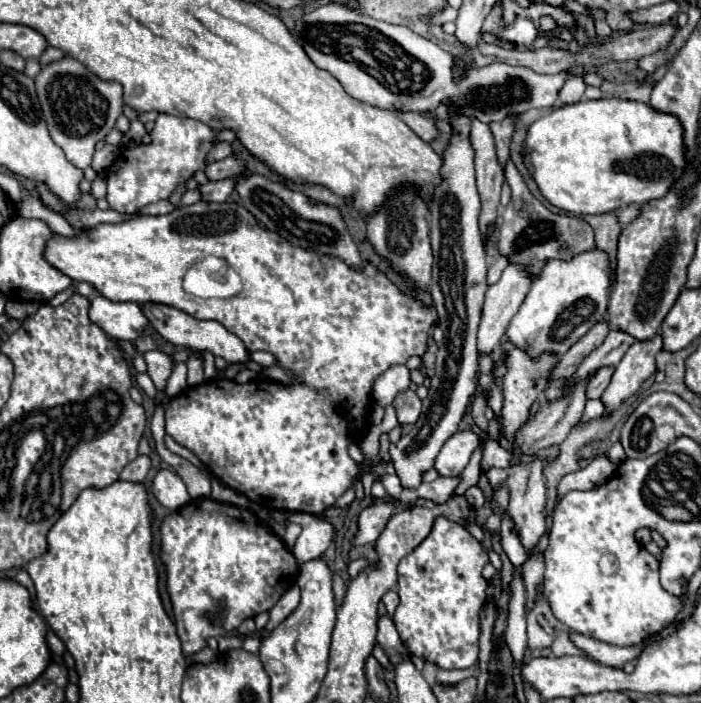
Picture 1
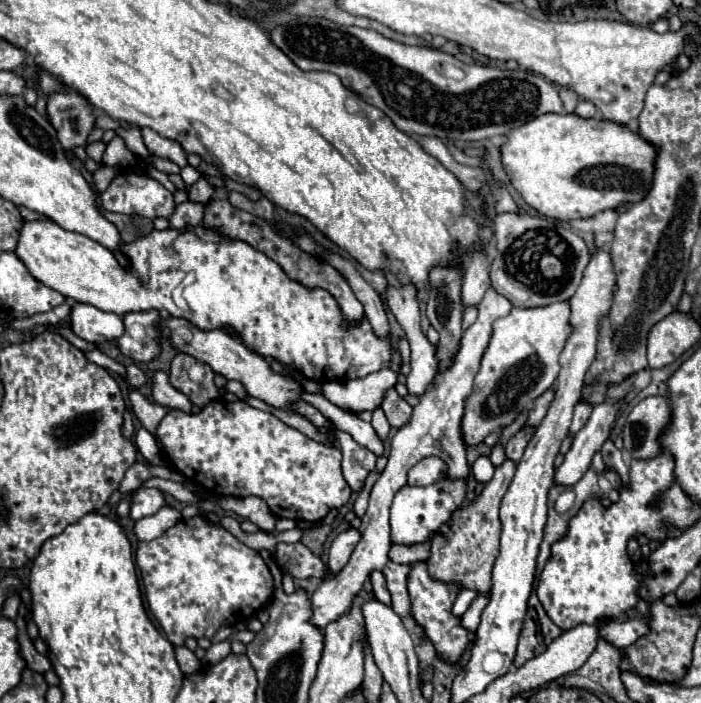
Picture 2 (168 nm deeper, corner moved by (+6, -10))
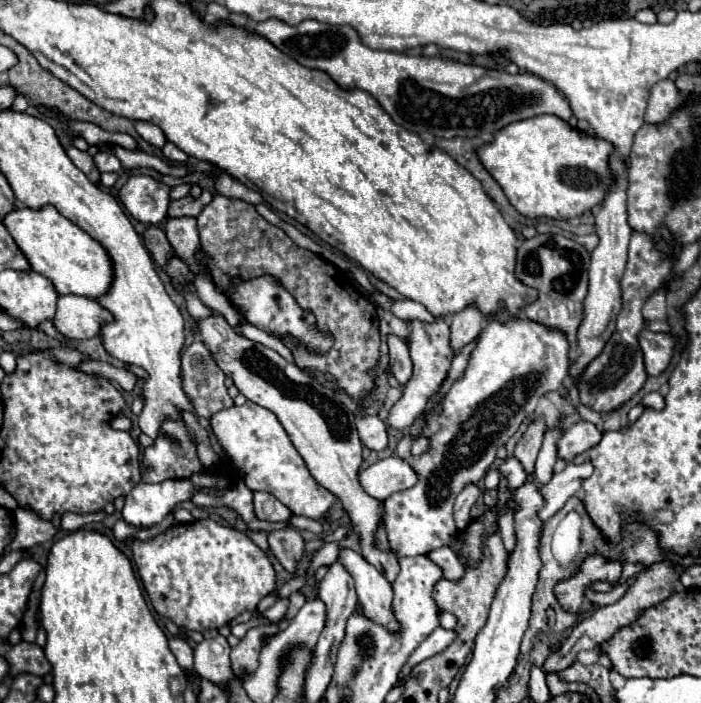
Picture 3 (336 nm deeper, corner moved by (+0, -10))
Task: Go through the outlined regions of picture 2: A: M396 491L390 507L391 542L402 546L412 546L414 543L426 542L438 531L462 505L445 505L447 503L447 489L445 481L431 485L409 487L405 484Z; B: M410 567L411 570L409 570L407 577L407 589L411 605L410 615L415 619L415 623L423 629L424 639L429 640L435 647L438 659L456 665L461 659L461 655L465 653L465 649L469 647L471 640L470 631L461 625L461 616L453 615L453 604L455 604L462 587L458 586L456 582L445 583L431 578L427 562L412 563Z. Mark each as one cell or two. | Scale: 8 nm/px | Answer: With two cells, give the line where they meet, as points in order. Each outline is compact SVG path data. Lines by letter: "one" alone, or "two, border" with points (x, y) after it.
A: one
B: one

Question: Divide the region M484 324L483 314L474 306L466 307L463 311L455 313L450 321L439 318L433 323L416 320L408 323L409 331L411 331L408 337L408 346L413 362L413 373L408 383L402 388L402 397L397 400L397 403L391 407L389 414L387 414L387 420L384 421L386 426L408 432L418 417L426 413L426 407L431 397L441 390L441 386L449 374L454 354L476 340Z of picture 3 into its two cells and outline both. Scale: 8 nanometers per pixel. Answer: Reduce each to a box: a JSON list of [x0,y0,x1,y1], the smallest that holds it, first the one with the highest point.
[[449,306,485,353],[384,318,454,432]]

